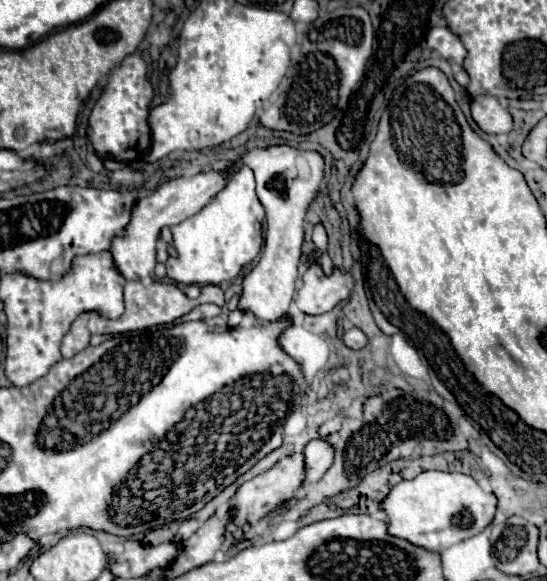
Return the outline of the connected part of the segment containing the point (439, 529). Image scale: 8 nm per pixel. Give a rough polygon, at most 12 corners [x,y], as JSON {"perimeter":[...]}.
{"perimeter":[[426,470],[390,488],[388,534],[428,552],[496,510],[472,476]]}

